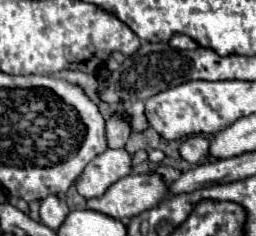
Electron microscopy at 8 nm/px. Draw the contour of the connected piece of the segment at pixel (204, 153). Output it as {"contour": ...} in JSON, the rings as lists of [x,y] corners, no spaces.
{"contour":[[[191,137],[181,143],[181,157],[189,163],[203,163],[209,157],[209,139],[207,137]]]}

